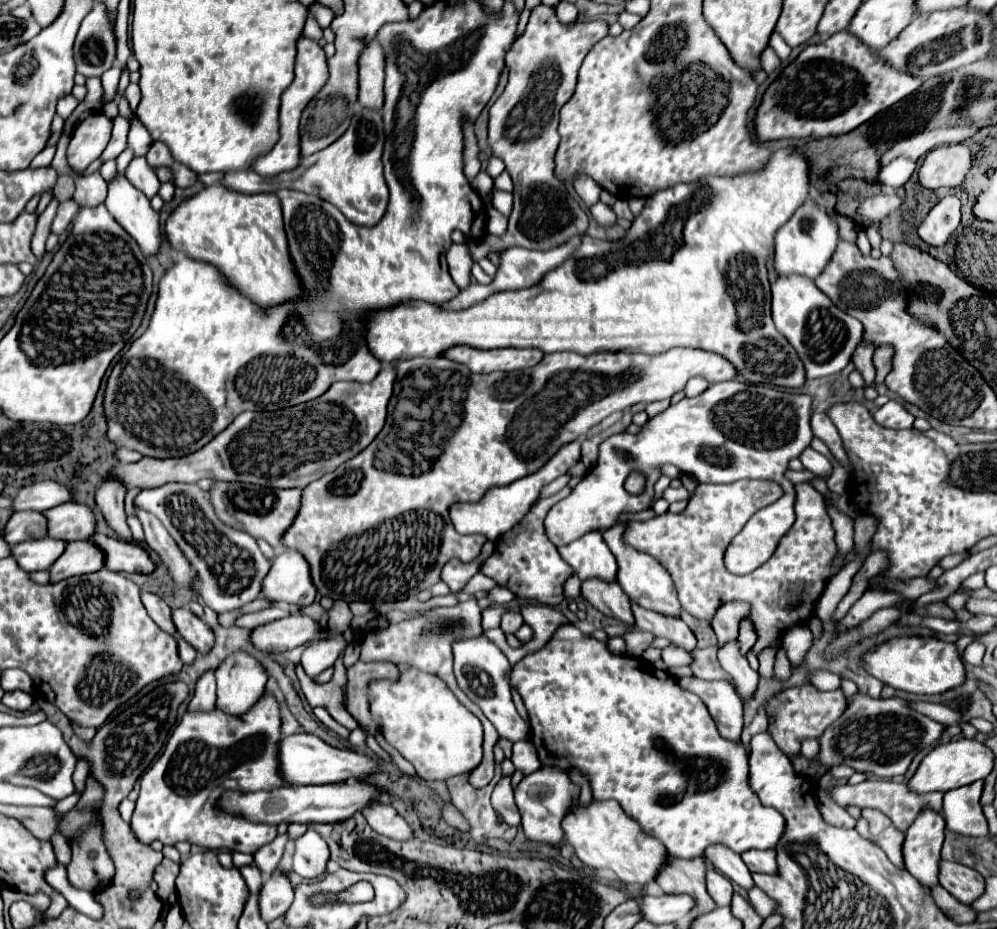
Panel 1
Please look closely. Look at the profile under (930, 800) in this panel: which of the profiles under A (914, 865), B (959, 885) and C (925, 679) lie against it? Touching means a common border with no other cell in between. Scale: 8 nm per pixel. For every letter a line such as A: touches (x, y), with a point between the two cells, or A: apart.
A: touches (918, 815)
B: apart
C: apart

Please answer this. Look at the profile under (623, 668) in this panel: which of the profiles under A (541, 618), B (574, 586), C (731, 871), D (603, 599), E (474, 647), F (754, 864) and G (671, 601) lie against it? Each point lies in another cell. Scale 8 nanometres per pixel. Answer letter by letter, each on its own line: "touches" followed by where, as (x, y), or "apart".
A: touches (541, 646)
B: apart
C: touches (723, 845)
D: apart
E: touches (509, 676)
F: touches (757, 849)
G: apart

